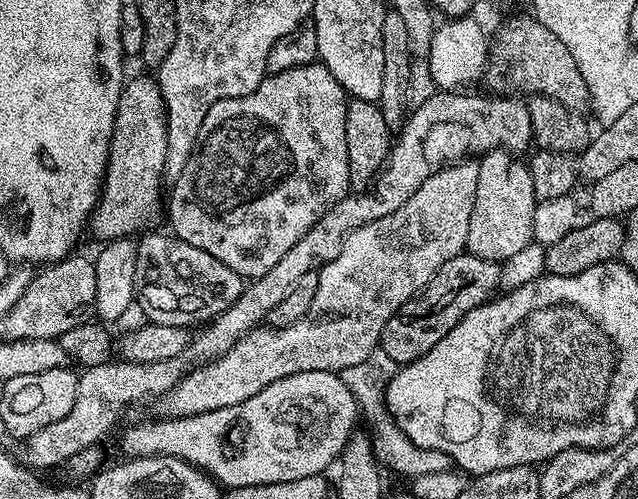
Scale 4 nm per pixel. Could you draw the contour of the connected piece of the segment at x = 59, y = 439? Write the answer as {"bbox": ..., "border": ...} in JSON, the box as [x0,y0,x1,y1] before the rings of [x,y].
{"bbox":[18,92,533,471],"border":[[[437,92],[429,96],[425,102],[419,103],[409,113],[404,126],[395,139],[392,153],[388,155],[388,163],[384,165],[380,175],[371,187],[363,192],[349,193],[347,198],[338,200],[270,272],[261,278],[253,278],[245,285],[244,291],[230,308],[222,311],[217,318],[203,327],[201,334],[193,333],[188,346],[178,356],[170,356],[170,360],[158,360],[154,364],[141,362],[126,362],[109,360],[106,363],[90,366],[79,371],[78,396],[74,396],[74,408],[62,420],[55,424],[46,424],[46,428],[38,428],[30,437],[19,443],[18,458],[25,467],[33,471],[48,470],[51,466],[60,467],[67,463],[70,456],[77,455],[82,448],[88,448],[103,443],[103,438],[116,426],[120,413],[127,406],[140,402],[143,398],[159,399],[160,395],[170,392],[174,384],[183,380],[195,366],[204,366],[213,362],[218,356],[230,352],[234,344],[242,336],[255,330],[267,319],[272,310],[280,310],[287,300],[288,293],[307,276],[308,273],[319,271],[330,260],[342,252],[342,244],[358,228],[370,224],[374,220],[382,220],[382,216],[390,216],[390,212],[398,212],[430,176],[434,176],[445,166],[453,165],[465,156],[483,156],[491,150],[510,150],[524,152],[527,146],[533,145],[532,125],[527,105],[516,96],[496,96],[500,98],[483,98],[472,92]]]}

